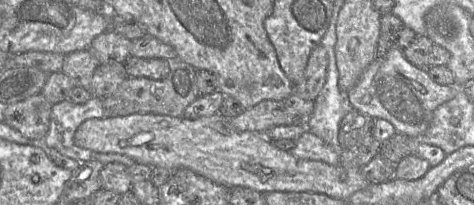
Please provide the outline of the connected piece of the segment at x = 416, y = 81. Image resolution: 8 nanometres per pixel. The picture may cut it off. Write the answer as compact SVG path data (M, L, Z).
M391 48L384 57L376 58L362 73L356 85L348 92L351 107L361 111L374 119L389 121L397 132L412 138L421 138L428 129L434 110L441 104L451 100L458 92L454 85L439 85L434 82L427 70L411 64L399 48Z

